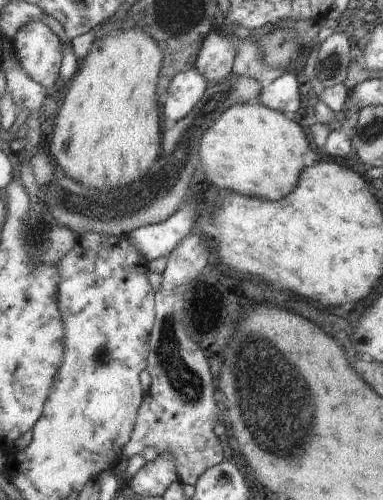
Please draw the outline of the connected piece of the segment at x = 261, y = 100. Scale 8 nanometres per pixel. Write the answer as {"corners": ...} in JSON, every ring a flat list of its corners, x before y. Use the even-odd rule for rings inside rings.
{"corners":[[293,69,282,75,274,74,262,85,256,103,291,116,299,108,298,83]]}

